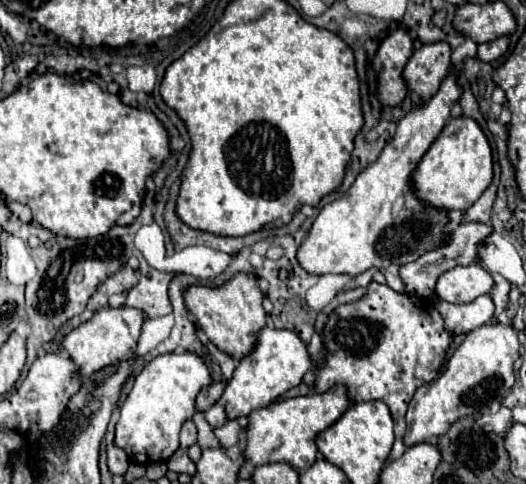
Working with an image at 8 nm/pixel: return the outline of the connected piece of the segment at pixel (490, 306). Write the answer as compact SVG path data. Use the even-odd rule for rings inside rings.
M479 296L471 304L461 304L461 306L439 300L437 310L445 320L445 330L457 336L457 334L469 334L471 330L491 322L495 304L491 302L489 296Z

